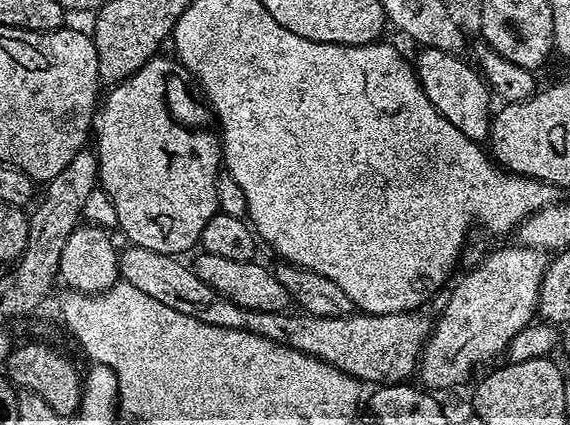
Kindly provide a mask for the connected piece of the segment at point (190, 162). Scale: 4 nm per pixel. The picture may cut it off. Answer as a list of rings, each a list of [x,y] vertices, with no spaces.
[[[162,53],[155,55],[143,67],[136,69],[136,73],[132,73],[125,81],[113,84],[107,90],[110,91],[107,95],[105,92],[100,106],[94,113],[92,143],[95,143],[93,146],[96,148],[98,157],[98,181],[101,190],[108,193],[112,205],[116,205],[116,217],[118,218],[120,231],[123,231],[130,238],[129,242],[133,246],[152,249],[156,253],[182,257],[185,256],[185,251],[190,251],[193,247],[197,248],[199,246],[202,234],[204,233],[204,225],[208,225],[208,221],[213,215],[219,214],[216,189],[218,188],[220,168],[223,166],[222,141],[212,126],[212,108],[206,96],[202,94],[202,87],[198,84],[194,74],[177,58],[165,59],[164,55]]]

